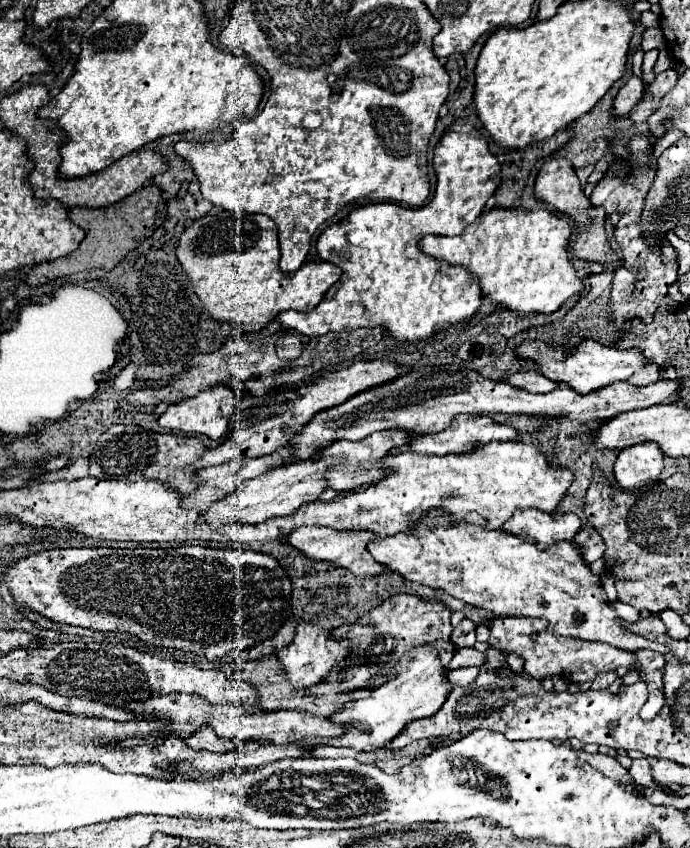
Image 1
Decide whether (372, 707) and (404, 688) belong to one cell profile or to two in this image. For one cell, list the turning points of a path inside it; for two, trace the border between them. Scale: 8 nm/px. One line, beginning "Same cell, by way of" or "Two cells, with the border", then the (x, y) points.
Same cell, by way of (391, 701)

